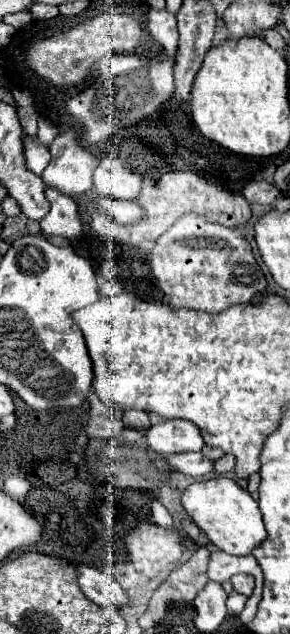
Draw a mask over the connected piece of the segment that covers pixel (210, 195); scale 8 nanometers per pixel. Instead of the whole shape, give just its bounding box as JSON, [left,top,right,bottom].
[91,172,251,252]

